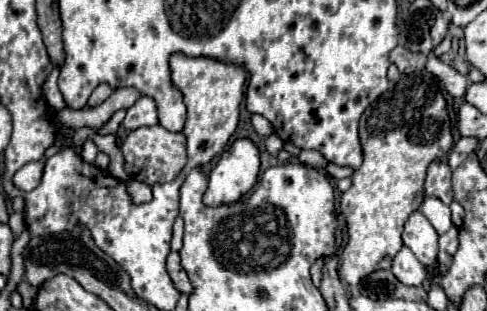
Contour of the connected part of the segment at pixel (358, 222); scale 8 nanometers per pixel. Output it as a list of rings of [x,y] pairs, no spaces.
[[[427,71],[405,75],[391,89],[387,89],[375,103],[371,103],[361,121],[359,121],[359,139],[363,145],[363,163],[353,173],[353,185],[341,195],[341,213],[347,221],[349,243],[343,249],[343,261],[339,267],[339,275],[345,283],[357,285],[365,275],[379,269],[379,263],[385,257],[395,257],[395,253],[403,247],[401,231],[407,217],[417,211],[425,199],[423,183],[427,169],[433,161],[445,159],[453,147],[451,135],[451,119],[447,111],[447,101],[443,95],[443,87],[439,79]]]

